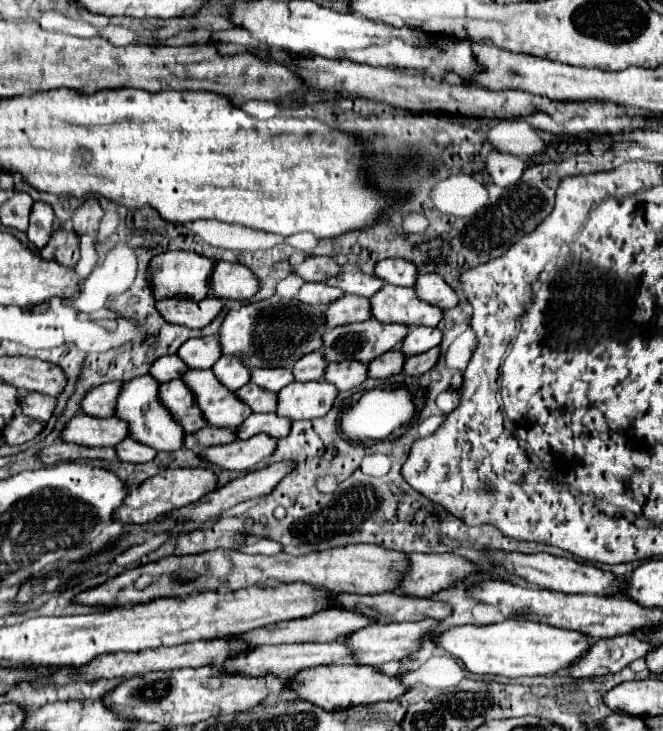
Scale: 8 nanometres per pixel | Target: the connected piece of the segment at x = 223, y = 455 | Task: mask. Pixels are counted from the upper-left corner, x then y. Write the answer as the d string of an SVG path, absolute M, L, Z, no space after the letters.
M255 435L247 441L233 441L227 445L201 449L197 455L227 471L247 471L253 465L271 457L275 451L275 445L277 445L277 439L271 439L269 435Z

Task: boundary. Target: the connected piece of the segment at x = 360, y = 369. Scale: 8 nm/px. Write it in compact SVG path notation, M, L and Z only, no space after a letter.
M351 361L327 363L323 379L327 383L333 383L339 391L349 391L367 379L367 365L351 363Z

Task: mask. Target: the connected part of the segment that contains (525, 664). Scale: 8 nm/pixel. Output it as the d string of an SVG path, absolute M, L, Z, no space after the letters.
M505 619L501 623L491 623L481 627L457 625L447 631L441 631L431 639L437 647L461 659L471 673L503 675L503 677L557 673L561 669L567 669L573 661L577 661L591 645L585 641L585 635L579 631L557 629L529 619Z

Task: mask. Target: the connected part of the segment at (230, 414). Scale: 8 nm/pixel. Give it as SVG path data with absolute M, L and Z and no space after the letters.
M211 369L187 371L187 375L183 375L183 383L193 391L195 403L211 427L235 429L251 415L251 409L239 401L233 391L227 391Z

